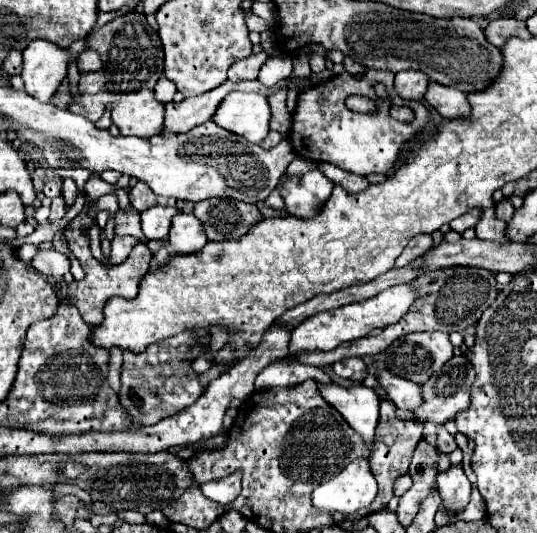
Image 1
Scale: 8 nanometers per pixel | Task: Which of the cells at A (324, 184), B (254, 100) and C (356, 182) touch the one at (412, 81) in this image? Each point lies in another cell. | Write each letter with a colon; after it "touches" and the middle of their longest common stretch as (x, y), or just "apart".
A: apart
B: apart
C: apart

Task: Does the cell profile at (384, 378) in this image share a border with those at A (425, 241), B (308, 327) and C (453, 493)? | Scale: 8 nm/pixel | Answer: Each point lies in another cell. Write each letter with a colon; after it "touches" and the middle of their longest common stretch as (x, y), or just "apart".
A: apart
B: apart
C: apart

